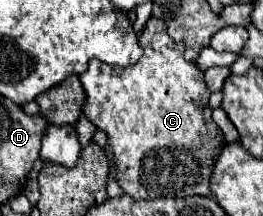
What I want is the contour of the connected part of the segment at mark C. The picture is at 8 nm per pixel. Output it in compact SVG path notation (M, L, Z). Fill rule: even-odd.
M151 16L143 28L143 56L135 66L115 68L101 60L89 60L89 70L79 76L85 90L83 114L108 137L117 184L135 200L151 200L163 196L211 196L209 178L213 164L221 154L225 142L217 124L211 120L209 90L203 72L183 58L183 44L175 42L165 28L165 20Z

